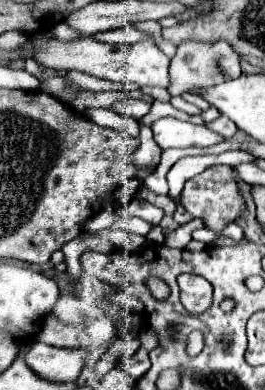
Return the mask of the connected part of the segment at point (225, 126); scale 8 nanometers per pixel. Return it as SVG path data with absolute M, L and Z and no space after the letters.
M220 115L216 121L208 123L208 127L212 127L212 131L218 131L224 137L232 137L236 133L236 127L232 127L232 121L224 119L224 115Z

